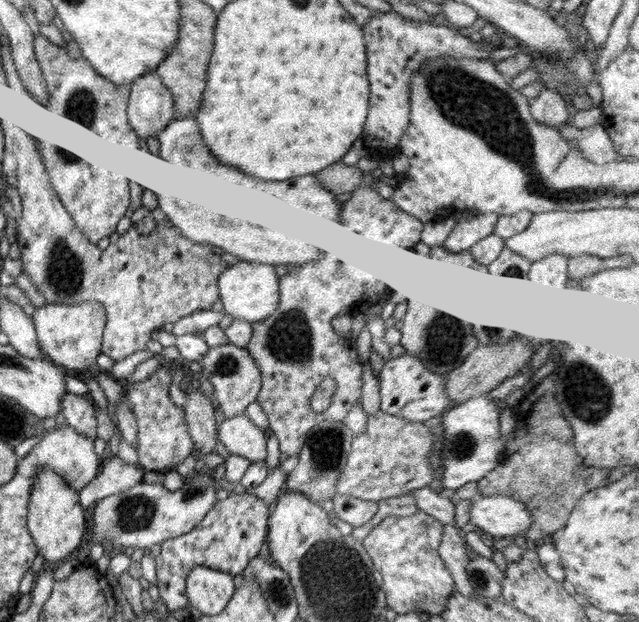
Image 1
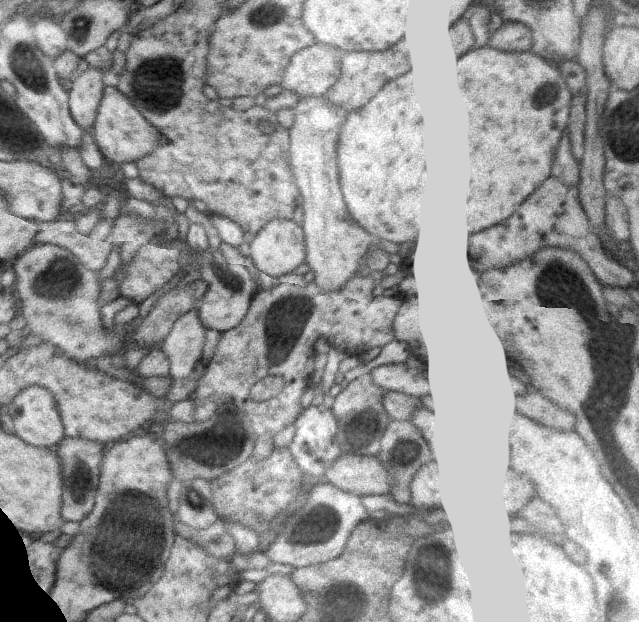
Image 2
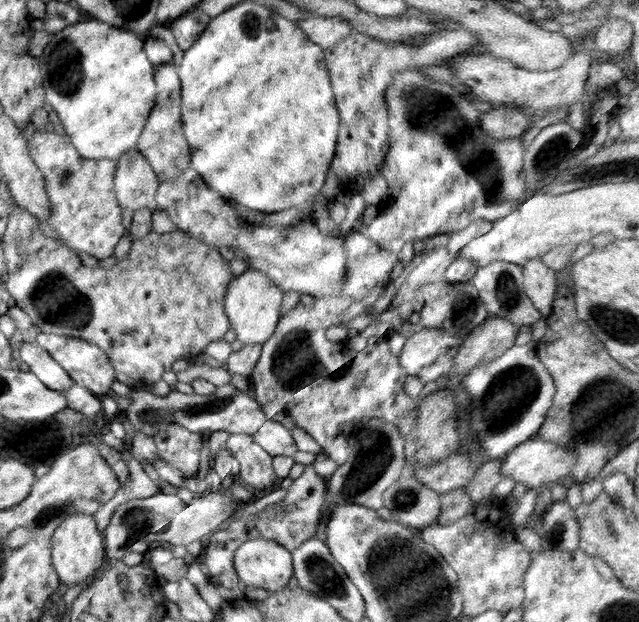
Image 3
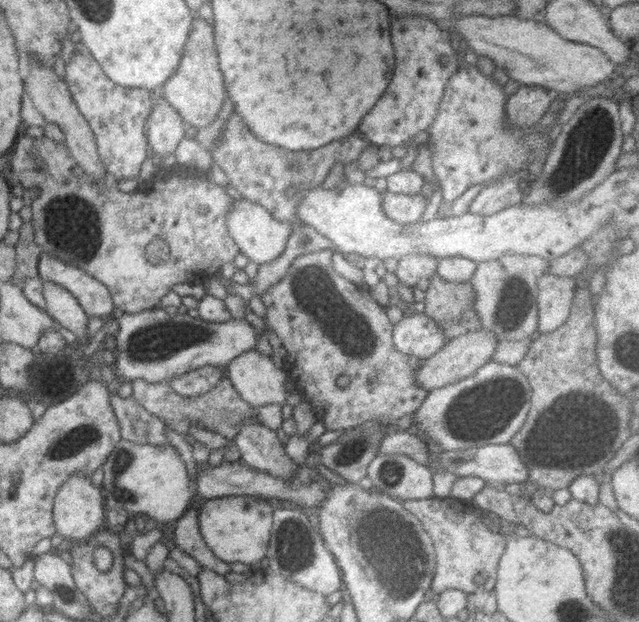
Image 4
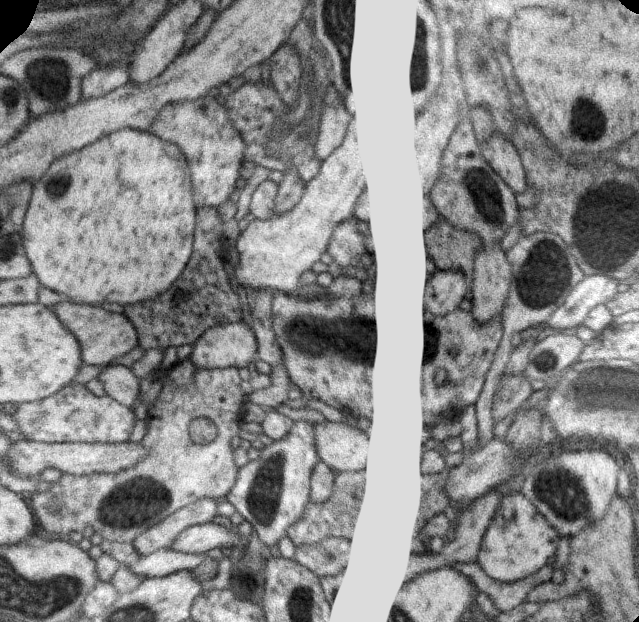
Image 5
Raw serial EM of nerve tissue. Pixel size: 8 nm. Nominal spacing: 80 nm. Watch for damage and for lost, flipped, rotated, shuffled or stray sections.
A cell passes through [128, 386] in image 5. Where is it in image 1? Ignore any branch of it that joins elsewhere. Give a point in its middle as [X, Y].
[150, 110]

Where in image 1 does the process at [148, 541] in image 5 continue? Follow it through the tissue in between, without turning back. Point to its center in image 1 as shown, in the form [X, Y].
[72, 335]

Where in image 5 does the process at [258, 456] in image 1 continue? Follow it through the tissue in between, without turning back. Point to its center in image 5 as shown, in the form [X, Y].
[343, 448]

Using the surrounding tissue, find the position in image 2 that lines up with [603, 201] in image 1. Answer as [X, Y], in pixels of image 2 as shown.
[626, 489]

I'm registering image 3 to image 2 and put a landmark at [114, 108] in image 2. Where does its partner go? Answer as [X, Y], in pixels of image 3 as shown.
[63, 347]

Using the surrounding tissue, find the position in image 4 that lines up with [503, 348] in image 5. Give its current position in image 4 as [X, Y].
[388, 427]

